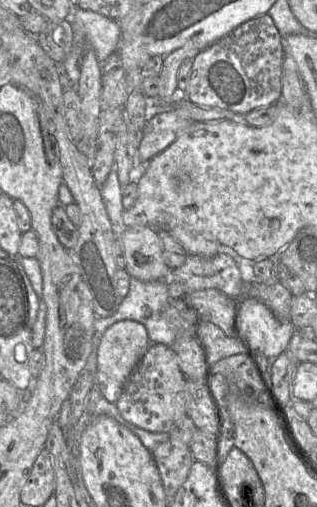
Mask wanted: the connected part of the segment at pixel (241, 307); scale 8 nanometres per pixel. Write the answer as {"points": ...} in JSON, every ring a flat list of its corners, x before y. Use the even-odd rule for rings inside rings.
{"points":[[251,297,238,300,235,329,248,346,249,353,260,352,270,360,286,351,290,339,297,331,291,322,280,321,266,305]]}

